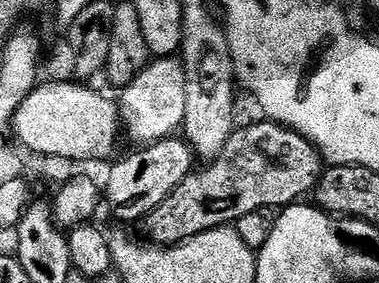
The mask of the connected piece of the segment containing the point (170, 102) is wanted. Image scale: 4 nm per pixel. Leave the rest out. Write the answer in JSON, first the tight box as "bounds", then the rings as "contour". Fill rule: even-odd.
{"bounds":[118,58,188,145],"contour":[[[157,58],[121,90],[118,112],[124,131],[136,145],[151,145],[173,136],[184,124],[188,98],[183,64],[177,58]]]}

